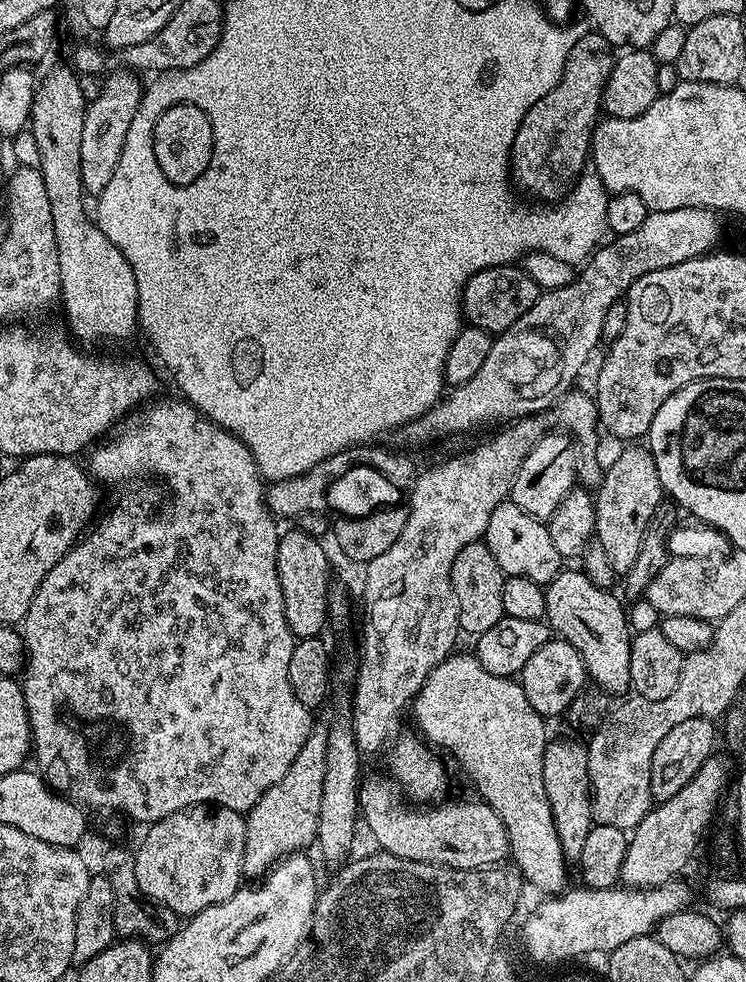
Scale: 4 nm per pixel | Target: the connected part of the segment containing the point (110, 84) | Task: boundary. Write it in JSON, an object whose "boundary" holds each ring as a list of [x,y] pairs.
{"boundary":[[[128,70],[112,73],[104,82],[96,97],[87,101],[82,122],[82,186],[89,197],[99,197],[102,190],[106,190],[110,178],[114,178],[114,170],[118,166],[118,157],[122,155],[122,146],[126,143],[126,130],[130,130],[130,122],[134,122],[134,114],[138,110],[143,96],[141,77]]]}

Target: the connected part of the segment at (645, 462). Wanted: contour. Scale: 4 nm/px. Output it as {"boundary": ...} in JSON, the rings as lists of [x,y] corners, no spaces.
{"boundary":[[[628,446],[624,453],[604,472],[604,481],[600,489],[595,489],[596,497],[596,535],[600,548],[606,550],[606,558],[610,562],[613,573],[629,572],[638,559],[638,550],[642,546],[642,534],[654,514],[654,510],[662,503],[665,495],[664,487],[658,478],[658,466],[654,466],[652,453],[644,446]]]}

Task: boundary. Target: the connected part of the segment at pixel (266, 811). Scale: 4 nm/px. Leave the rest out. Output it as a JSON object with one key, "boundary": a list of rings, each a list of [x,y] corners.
{"boundary":[[[313,723],[312,733],[302,742],[298,758],[290,765],[290,770],[282,782],[270,786],[262,798],[244,816],[246,826],[246,846],[242,854],[244,876],[260,878],[274,864],[285,856],[303,853],[304,848],[316,844],[318,830],[318,809],[322,807],[322,782],[326,774],[326,742],[328,724]]]}

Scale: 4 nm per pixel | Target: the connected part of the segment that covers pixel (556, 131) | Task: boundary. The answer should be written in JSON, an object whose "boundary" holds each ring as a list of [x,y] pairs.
{"boundary":[[[596,30],[589,31],[585,36],[584,33],[577,35],[564,63],[562,78],[546,98],[538,98],[538,102],[526,110],[518,134],[514,134],[510,180],[536,202],[564,199],[590,160],[592,131],[602,116],[604,87],[610,78],[614,48]]]}

